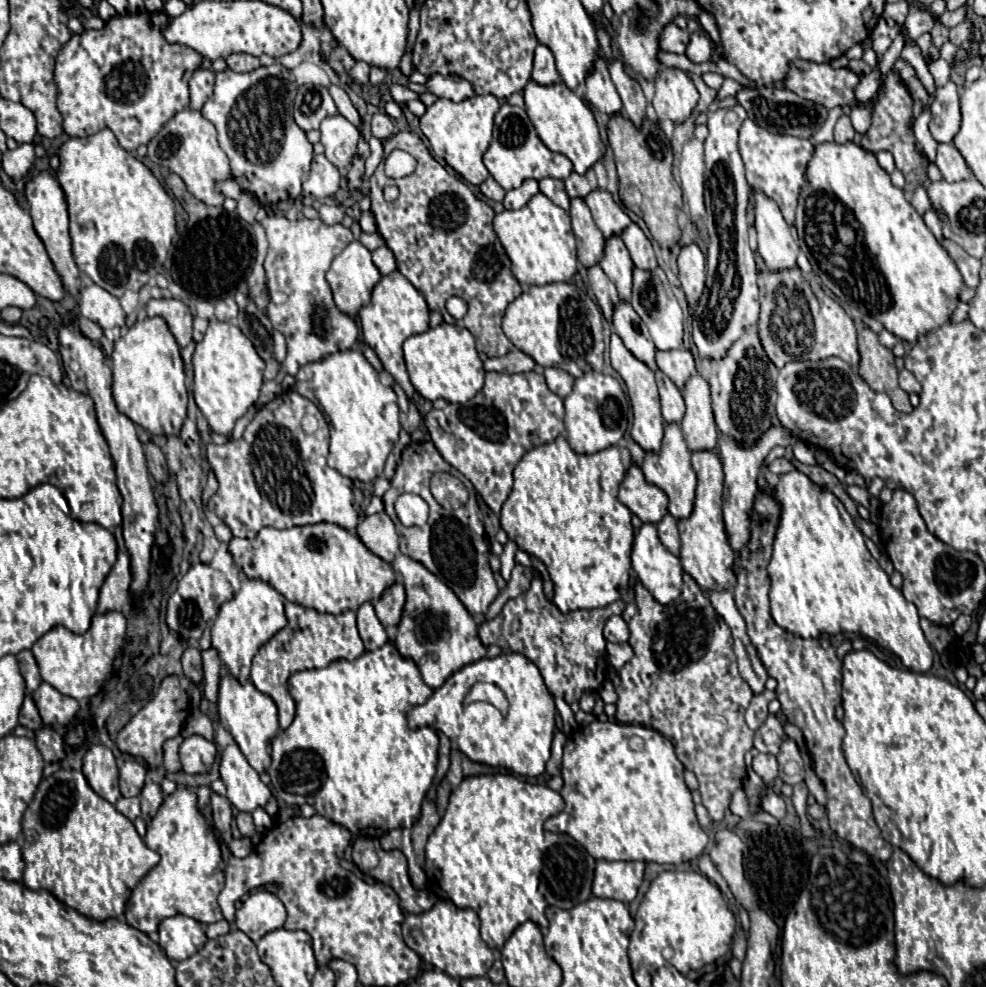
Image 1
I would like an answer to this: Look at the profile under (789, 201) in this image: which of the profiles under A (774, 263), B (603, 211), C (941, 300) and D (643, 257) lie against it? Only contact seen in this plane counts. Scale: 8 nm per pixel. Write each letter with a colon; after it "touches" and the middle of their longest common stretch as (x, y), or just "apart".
A: touches (775, 203)
B: apart
C: touches (804, 187)
D: apart

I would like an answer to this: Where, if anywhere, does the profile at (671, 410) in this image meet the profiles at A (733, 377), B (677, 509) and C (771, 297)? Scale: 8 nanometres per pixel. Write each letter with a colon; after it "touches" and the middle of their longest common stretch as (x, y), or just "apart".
A: apart
B: touches (672, 424)
C: apart

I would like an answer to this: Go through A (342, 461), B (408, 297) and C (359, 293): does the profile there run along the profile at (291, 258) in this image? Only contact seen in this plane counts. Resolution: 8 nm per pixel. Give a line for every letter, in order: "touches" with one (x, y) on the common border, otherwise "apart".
A: touches (323, 357)
B: touches (360, 329)
C: touches (330, 285)

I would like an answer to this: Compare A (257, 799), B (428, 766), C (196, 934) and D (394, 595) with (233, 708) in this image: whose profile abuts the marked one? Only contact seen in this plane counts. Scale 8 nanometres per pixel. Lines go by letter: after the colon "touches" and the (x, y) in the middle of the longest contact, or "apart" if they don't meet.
A: touches (245, 758)
B: touches (270, 750)
C: apart
D: apart

